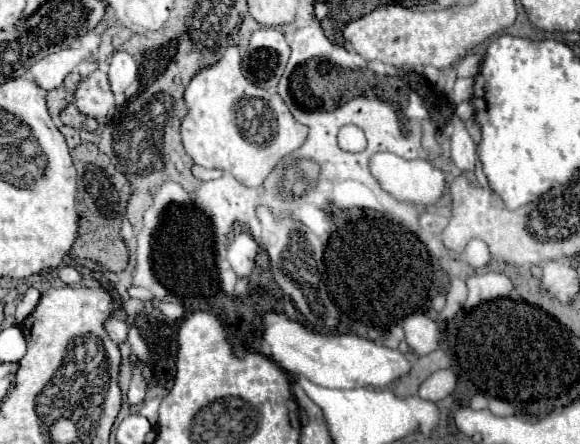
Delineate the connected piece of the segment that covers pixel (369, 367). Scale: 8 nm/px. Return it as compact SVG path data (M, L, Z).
M263 313L265 335L271 347L271 359L291 375L305 375L317 385L333 389L351 387L387 387L411 371L411 361L399 349L377 345L357 335L319 335L283 313Z

